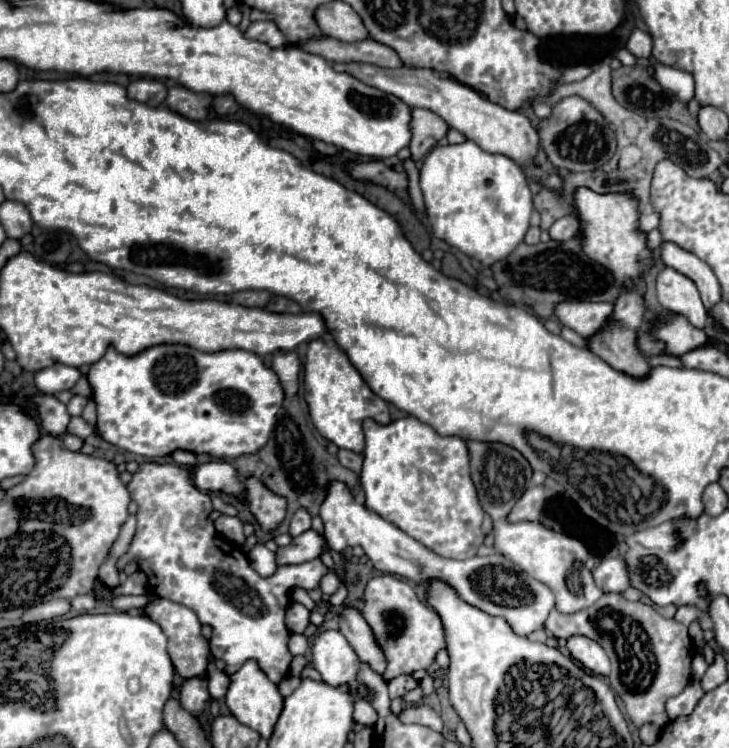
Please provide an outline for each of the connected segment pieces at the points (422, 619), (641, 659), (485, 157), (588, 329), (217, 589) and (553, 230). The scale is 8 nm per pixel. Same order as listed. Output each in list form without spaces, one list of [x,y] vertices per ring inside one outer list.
[[[383,574],[379,578],[373,578],[365,586],[365,608],[361,610],[363,618],[371,626],[377,644],[383,648],[387,656],[387,670],[383,678],[397,678],[399,674],[411,674],[415,670],[425,670],[439,648],[445,648],[443,638],[443,626],[433,608],[429,608],[425,602],[421,602],[415,594],[415,590],[399,580],[397,576]]]
[[[603,594],[591,608],[579,610],[575,614],[561,614],[559,610],[551,610],[545,620],[545,630],[555,638],[571,638],[575,634],[587,636],[599,642],[611,658],[611,674],[609,684],[617,692],[617,696],[625,704],[625,712],[631,722],[639,728],[645,722],[653,722],[659,730],[669,722],[665,714],[665,700],[679,694],[691,680],[691,658],[693,658],[693,642],[687,634],[687,628],[677,620],[661,618],[651,606],[641,602],[629,602],[621,594]]]
[[[465,140],[461,144],[435,146],[427,154],[421,166],[421,190],[429,222],[433,226],[433,234],[445,240],[449,246],[459,248],[463,254],[477,258],[485,266],[491,266],[493,262],[507,258],[523,240],[529,228],[533,198],[523,170],[509,156],[489,154],[471,140]]]
[[[561,302],[561,306],[555,306],[557,320],[583,338],[595,334],[609,320],[611,312],[611,302]]]
[[[145,462],[145,464],[141,464],[141,470],[135,474],[133,482],[127,484],[127,488],[131,492],[131,498],[139,506],[137,532],[135,532],[129,552],[119,560],[119,568],[123,568],[129,558],[137,558],[139,568],[147,574],[151,590],[155,594],[159,594],[161,598],[167,598],[171,602],[189,606],[197,614],[201,624],[209,624],[213,628],[211,652],[215,658],[219,658],[227,664],[225,672],[233,672],[245,660],[255,658],[259,662],[261,670],[269,676],[269,680],[279,684],[287,676],[291,660],[293,660],[293,656],[287,648],[291,634],[285,626],[285,610],[291,600],[291,590],[297,587],[305,590],[319,588],[321,578],[327,574],[327,566],[319,558],[315,558],[315,560],[295,564],[295,566],[279,566],[271,578],[261,578],[251,568],[249,558],[245,556],[245,552],[239,546],[235,546],[227,540],[219,540],[221,536],[215,532],[213,522],[209,520],[209,514],[213,510],[209,494],[199,492],[191,484],[189,470],[185,470],[177,464]]]
[[[565,216],[565,218],[559,218],[557,222],[553,222],[553,226],[549,228],[549,234],[551,234],[553,240],[557,240],[557,242],[565,242],[565,240],[573,238],[573,236],[577,234],[577,230],[579,230],[579,222],[577,222],[577,218],[573,218],[573,216]]]

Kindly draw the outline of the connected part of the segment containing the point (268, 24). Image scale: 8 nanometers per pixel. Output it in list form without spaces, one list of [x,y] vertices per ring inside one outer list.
[[[261,20],[261,22],[253,22],[249,26],[249,30],[245,32],[247,38],[251,40],[259,40],[265,42],[269,46],[285,46],[285,36],[281,34],[279,26],[273,20]]]

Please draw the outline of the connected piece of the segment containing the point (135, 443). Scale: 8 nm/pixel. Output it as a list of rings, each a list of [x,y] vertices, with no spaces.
[[[157,344],[129,356],[109,346],[105,356],[91,364],[87,378],[97,404],[97,430],[101,438],[125,452],[147,458],[167,456],[175,450],[189,450],[231,460],[239,454],[255,452],[267,442],[283,400],[277,376],[257,354],[247,350],[199,352],[185,344]]]

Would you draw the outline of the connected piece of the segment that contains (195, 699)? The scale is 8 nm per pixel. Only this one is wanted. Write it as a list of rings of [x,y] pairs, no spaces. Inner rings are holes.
[[[191,678],[185,680],[181,686],[181,698],[179,698],[181,706],[185,710],[189,710],[189,714],[193,716],[201,716],[207,702],[209,702],[209,692],[207,692],[207,680],[199,680],[199,678]]]

